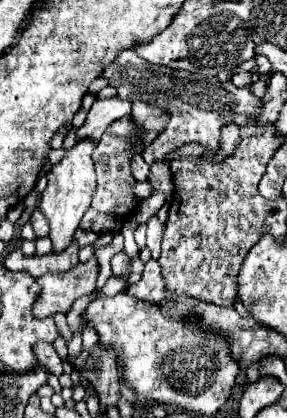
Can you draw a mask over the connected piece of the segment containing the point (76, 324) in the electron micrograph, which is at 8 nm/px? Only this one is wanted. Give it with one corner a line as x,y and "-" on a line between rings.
92,293
90,295
82,296
78,298
73,306
71,307
70,311
67,313
66,318
69,327
73,330
75,334
82,329
82,315
84,314
88,305
97,297
99,294

